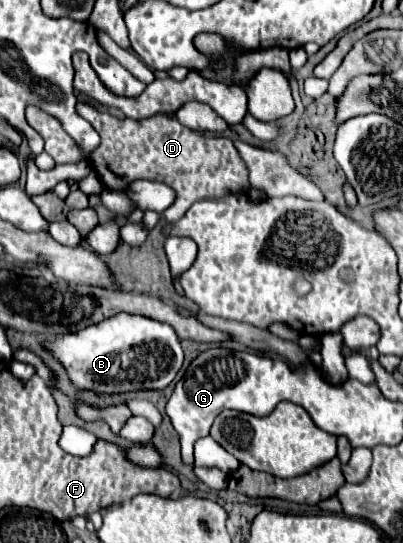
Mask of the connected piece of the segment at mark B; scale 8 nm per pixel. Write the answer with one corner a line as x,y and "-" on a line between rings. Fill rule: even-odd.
120,312
100,324
92,324
62,338
48,338
46,348
66,366
70,380
78,388
92,388
108,394
146,388
162,390
174,380
184,358
180,338
172,326
128,312

